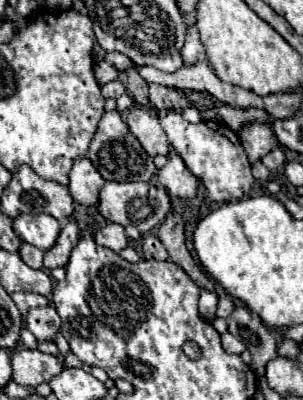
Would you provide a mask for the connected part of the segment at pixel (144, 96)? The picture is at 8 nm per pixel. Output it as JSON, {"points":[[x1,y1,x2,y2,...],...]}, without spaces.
{"points":[[130,68,126,72,126,88,136,104,140,106,148,104,148,82,138,74,138,68]]}

